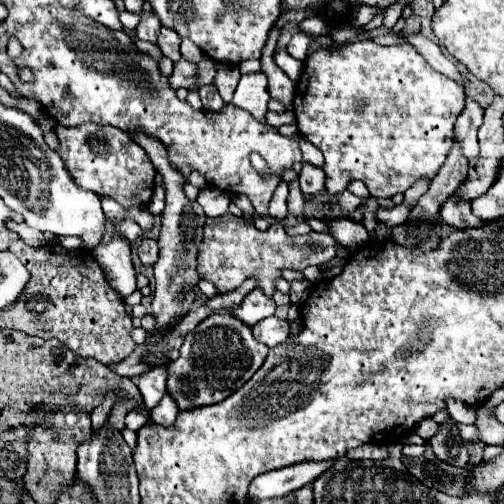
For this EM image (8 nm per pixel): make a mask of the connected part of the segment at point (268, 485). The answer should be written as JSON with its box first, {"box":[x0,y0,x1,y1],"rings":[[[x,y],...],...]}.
{"box":[248,459,334,501],"rings":[[[334,459],[330,461],[302,461],[302,463],[296,463],[296,465],[290,465],[290,467],[282,467],[282,469],[276,469],[276,471],[268,471],[264,475],[258,475],[252,485],[250,485],[250,491],[248,491],[248,497],[250,501],[260,501],[260,499],[270,499],[270,497],[284,497],[300,487],[306,487],[310,483],[314,483],[320,473],[324,473],[326,469],[330,469],[330,465],[334,463]]]}

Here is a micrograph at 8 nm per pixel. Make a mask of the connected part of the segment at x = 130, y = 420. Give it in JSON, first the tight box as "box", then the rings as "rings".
{"box":[126,407,150,431],"rings":[[[144,407],[144,409],[136,409],[136,411],[130,411],[130,413],[126,415],[126,427],[132,429],[132,431],[138,431],[148,419],[150,419],[150,411],[148,411],[148,407]]]}

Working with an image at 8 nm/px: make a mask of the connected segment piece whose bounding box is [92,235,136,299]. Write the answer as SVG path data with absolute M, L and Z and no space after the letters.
M114 235L114 239L106 245L98 245L92 255L104 269L110 287L122 299L136 291L136 269L130 257L130 245L120 235Z

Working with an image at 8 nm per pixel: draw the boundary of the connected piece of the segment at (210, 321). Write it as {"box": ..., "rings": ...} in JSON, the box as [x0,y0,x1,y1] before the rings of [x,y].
{"box":[168,313,268,409],"rings":[[[212,313],[206,317],[192,333],[186,335],[182,343],[180,357],[176,361],[168,363],[168,393],[174,397],[180,409],[192,409],[192,407],[202,407],[202,405],[212,405],[224,401],[230,393],[240,389],[264,363],[268,353],[268,347],[264,343],[258,343],[252,337],[252,331],[248,325],[244,325],[238,317],[232,313]]]}

